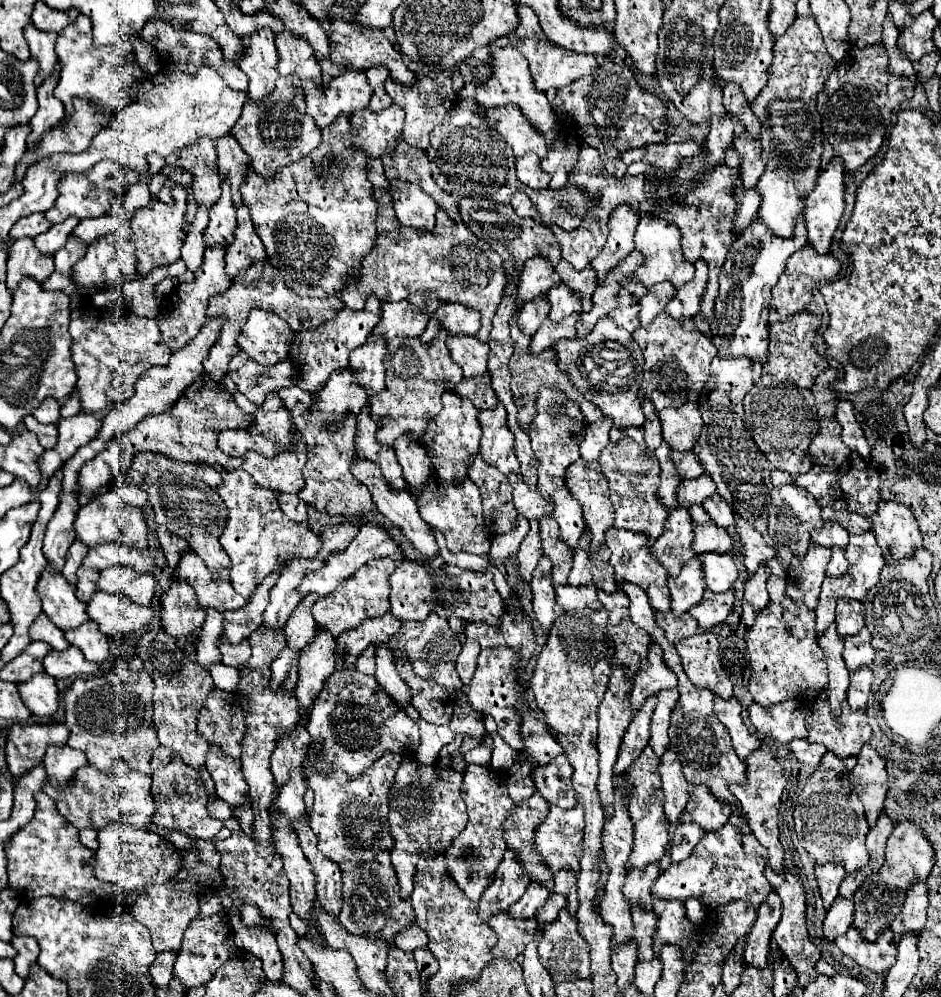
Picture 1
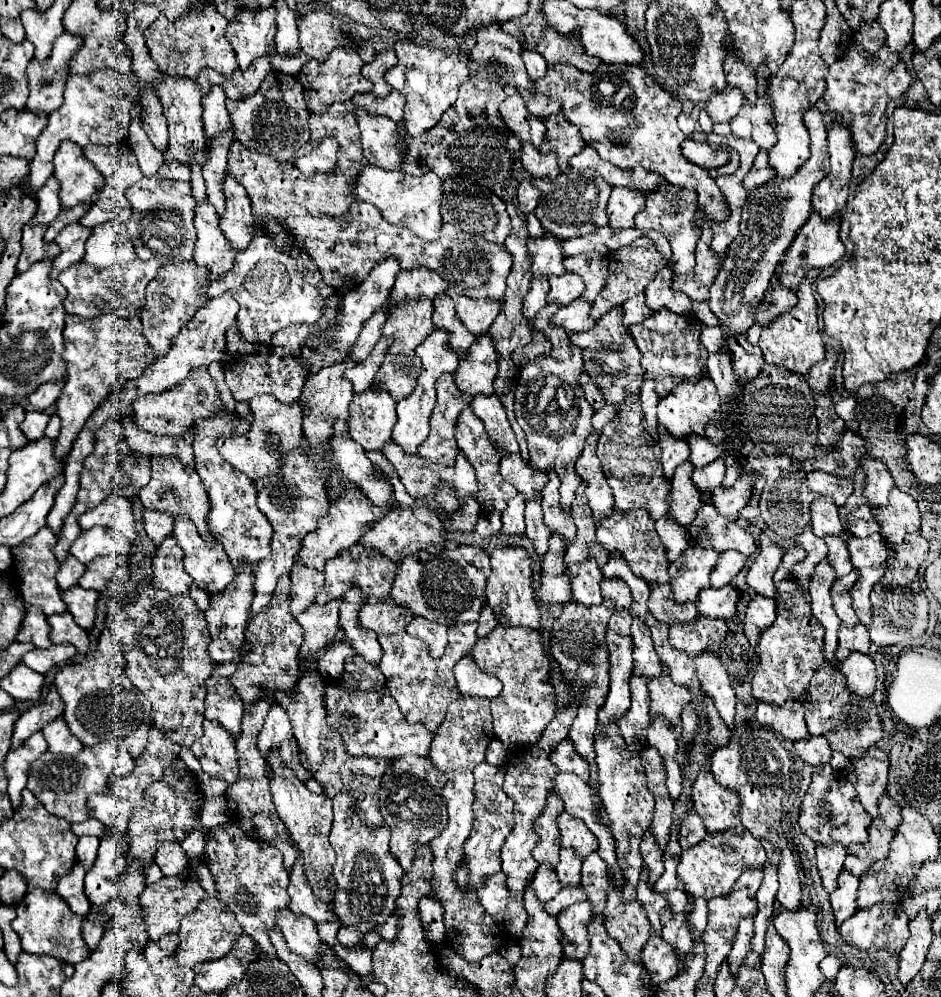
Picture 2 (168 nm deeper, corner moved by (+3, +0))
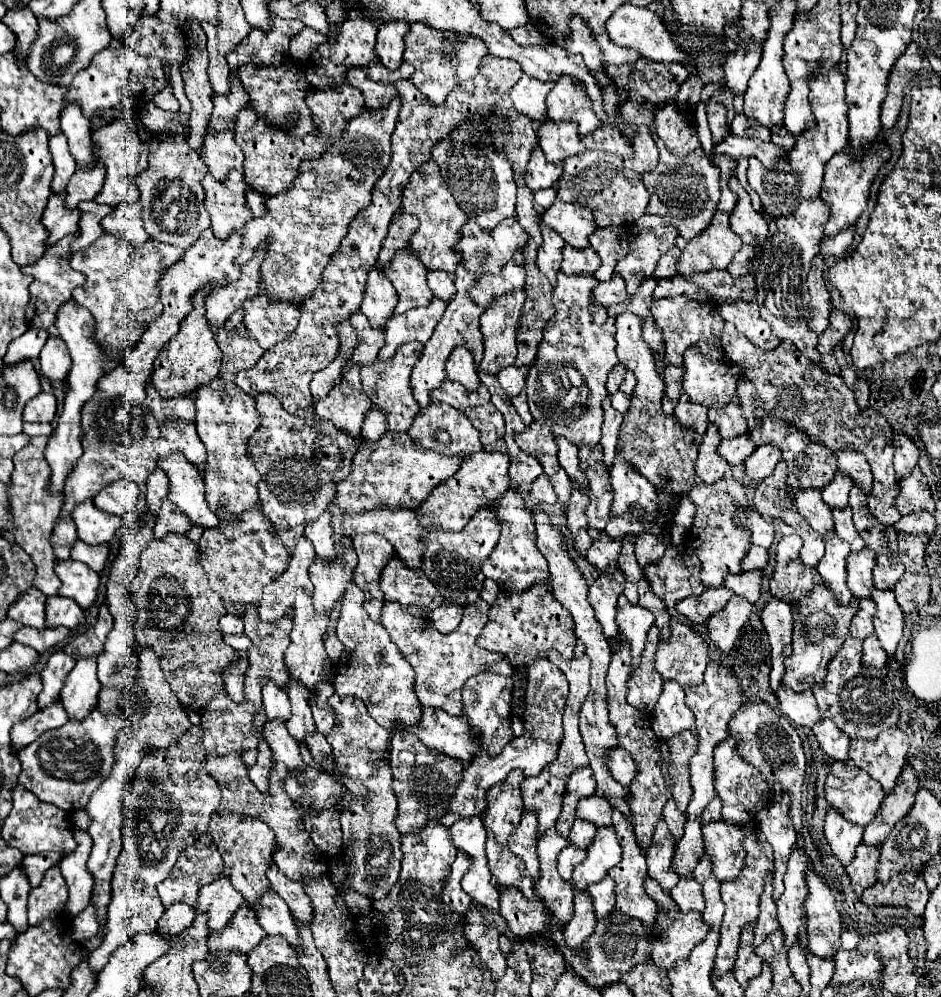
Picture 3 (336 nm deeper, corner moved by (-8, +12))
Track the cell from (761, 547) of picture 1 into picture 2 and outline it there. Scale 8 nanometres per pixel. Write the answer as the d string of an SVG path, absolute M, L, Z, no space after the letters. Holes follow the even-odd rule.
M773 541L761 543L761 553L751 563L749 573L747 573L747 583L757 595L763 595L769 599L779 597L773 583L773 573L779 567L781 559L783 559L783 549L779 545L775 545Z

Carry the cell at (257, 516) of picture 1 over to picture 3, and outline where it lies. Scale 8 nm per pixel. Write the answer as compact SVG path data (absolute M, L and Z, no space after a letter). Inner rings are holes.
M214 379L212 383L196 391L196 429L198 437L208 449L206 463L206 501L214 515L220 515L222 509L234 517L242 515L252 507L260 507L258 481L260 473L256 471L252 457L248 455L248 439L260 427L260 413L250 395L244 395L234 383Z

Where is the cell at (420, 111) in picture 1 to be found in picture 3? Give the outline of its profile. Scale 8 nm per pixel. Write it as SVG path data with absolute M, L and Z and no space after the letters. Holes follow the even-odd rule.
M412 23L410 33L406 37L404 59L412 63L416 69L412 75L412 83L416 85L416 89L422 95L426 95L432 105L442 105L454 85L476 77L478 65L486 53L488 49L482 39L476 39L472 35L462 35L462 33L430 29L424 23Z

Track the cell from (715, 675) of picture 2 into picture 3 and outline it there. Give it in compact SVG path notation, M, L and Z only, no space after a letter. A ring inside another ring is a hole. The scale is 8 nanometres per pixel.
M734 595L722 611L714 613L706 627L708 627L708 635L710 641L716 645L716 651L720 653L720 657L728 657L730 651L734 649L734 641L742 629L742 625L746 623L746 619L750 617L752 611L752 603L748 603L746 599Z

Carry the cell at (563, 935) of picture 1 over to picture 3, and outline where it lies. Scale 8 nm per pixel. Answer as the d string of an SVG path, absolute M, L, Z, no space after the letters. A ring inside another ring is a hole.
M606 877L600 883L592 883L592 887L588 887L586 891L592 897L596 919L598 921L604 919L614 907L614 881L610 877Z

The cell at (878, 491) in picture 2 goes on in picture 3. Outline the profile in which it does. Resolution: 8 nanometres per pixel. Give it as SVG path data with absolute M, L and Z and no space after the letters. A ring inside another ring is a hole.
M896 433L894 435L892 447L894 447L894 469L896 469L896 477L902 479L902 477L906 477L916 467L918 447L904 433Z

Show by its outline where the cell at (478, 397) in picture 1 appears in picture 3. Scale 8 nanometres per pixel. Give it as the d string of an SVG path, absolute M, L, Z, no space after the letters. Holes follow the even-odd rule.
M510 291L496 299L480 317L480 331L484 337L484 355L480 361L482 371L496 375L504 367L514 365L516 327L522 303L524 291Z

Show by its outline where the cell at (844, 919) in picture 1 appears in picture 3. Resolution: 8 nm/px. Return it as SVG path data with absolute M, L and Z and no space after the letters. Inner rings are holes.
M860 843L856 847L856 857L846 867L846 873L852 881L852 889L854 889L856 897L860 897L864 889L868 889L868 887L872 887L872 883L876 883L874 869L876 869L878 857L880 857L880 851L876 847L870 847L864 843Z

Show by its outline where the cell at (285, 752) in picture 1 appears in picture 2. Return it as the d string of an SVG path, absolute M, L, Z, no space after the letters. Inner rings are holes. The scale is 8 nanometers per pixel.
M277 703L269 709L263 727L259 729L257 735L257 747L261 751L261 755L265 757L269 753L271 747L279 745L281 741L289 741L293 739L293 731L291 731L291 723L289 717L285 715L285 709L281 709Z

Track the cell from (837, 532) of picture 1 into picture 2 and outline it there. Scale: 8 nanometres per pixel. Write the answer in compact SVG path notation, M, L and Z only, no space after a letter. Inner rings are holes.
M829 495L819 497L811 503L811 527L813 527L813 533L817 537L843 533L843 525L839 521L837 509L839 507L835 505L833 497L829 497Z

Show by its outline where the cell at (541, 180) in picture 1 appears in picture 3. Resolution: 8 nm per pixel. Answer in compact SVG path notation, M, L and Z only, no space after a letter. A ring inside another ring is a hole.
M546 121L538 127L538 143L550 163L560 163L566 157L584 151L576 127L578 125L574 121L564 121L564 123Z

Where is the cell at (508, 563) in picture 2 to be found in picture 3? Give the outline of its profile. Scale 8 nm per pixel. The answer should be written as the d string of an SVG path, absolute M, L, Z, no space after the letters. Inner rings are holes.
M508 489L502 495L500 505L496 507L496 517L500 523L500 539L498 539L492 555L482 563L482 573L496 583L504 583L502 589L510 591L510 593L526 591L534 583L548 585L548 579L550 579L548 563L546 563L544 555L540 555L540 549L536 547L536 523L534 523L532 515L524 509L524 501L516 489Z

